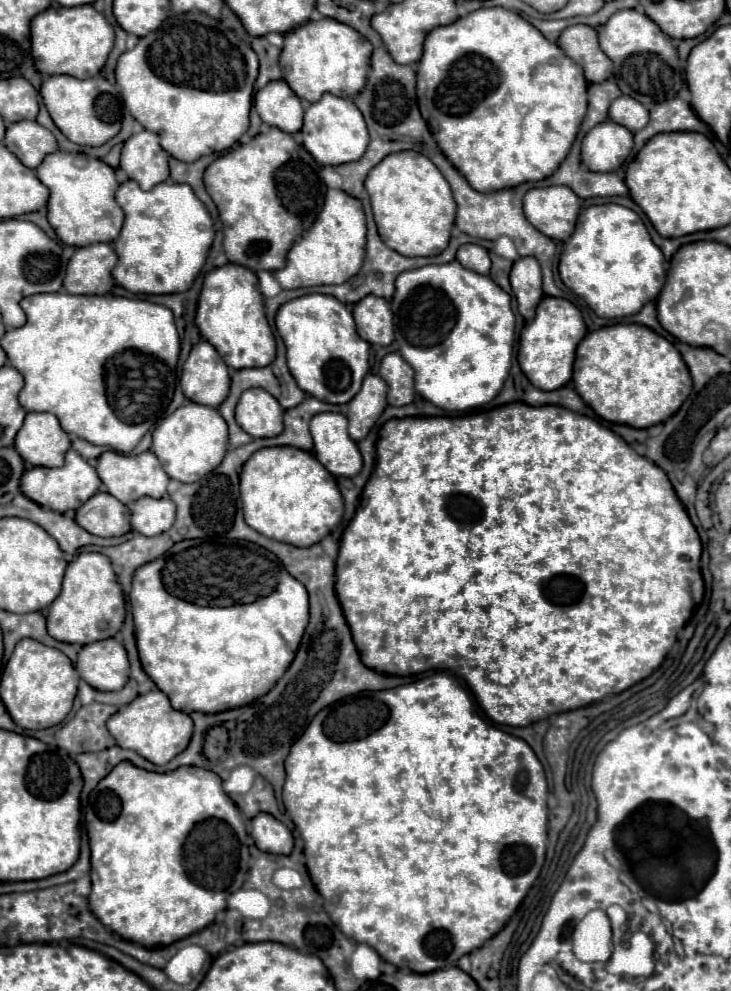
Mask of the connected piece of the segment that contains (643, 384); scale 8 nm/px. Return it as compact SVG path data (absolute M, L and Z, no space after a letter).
M615 324L589 332L577 346L573 384L597 416L633 428L649 428L667 420L693 388L677 348L641 324Z

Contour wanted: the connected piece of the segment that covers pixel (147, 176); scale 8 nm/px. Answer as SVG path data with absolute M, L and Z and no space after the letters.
M143 130L133 134L121 150L121 170L143 190L169 178L169 154L159 146L159 134Z

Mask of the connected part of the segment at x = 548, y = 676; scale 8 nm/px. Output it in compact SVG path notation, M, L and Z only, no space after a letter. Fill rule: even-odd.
M503 404L499 408L491 408L491 410L483 410L483 412L473 412L473 414L461 414L461 416L421 416L421 418L393 418L389 422L383 424L377 444L375 444L375 452L377 452L377 464L375 470L371 472L363 492L361 492L361 502L359 508L351 520L351 524L345 528L343 538L341 538L341 546L339 546L339 556L337 556L337 570L335 570L335 592L339 598L339 604L343 608L345 620L351 628L355 646L359 650L361 662L379 672L379 674L389 674L389 676L411 676L411 674L421 674L427 670L447 670L459 678L463 678L469 686L469 690L473 692L475 700L481 704L481 708L485 710L485 714L495 720L497 724L507 724L507 726L529 726L537 720L543 720L551 714L557 712L567 712L567 710L575 710L575 708L583 708L589 706L593 702L603 700L605 696L611 694L619 694L623 690L627 690L629 686L637 684L639 680L647 678L651 672L654 672L661 666L668 657L673 659L680 657L685 653L687 645L695 632L695 624L693 618L702 603L705 594L704 580L701 572L701 540L695 526L691 524L683 504L679 502L667 474L663 470L659 470L659 466L655 466L651 460L639 456L619 434L599 426L595 420L587 418L587 416L579 416L579 414L569 414L559 406L541 406L541 408L531 408L525 404Z

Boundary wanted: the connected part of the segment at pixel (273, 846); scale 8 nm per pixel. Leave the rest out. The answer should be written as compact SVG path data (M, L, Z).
M259 812L255 818L251 818L251 828L253 828L251 836L259 850L271 854L291 854L293 834L275 816L267 812Z

